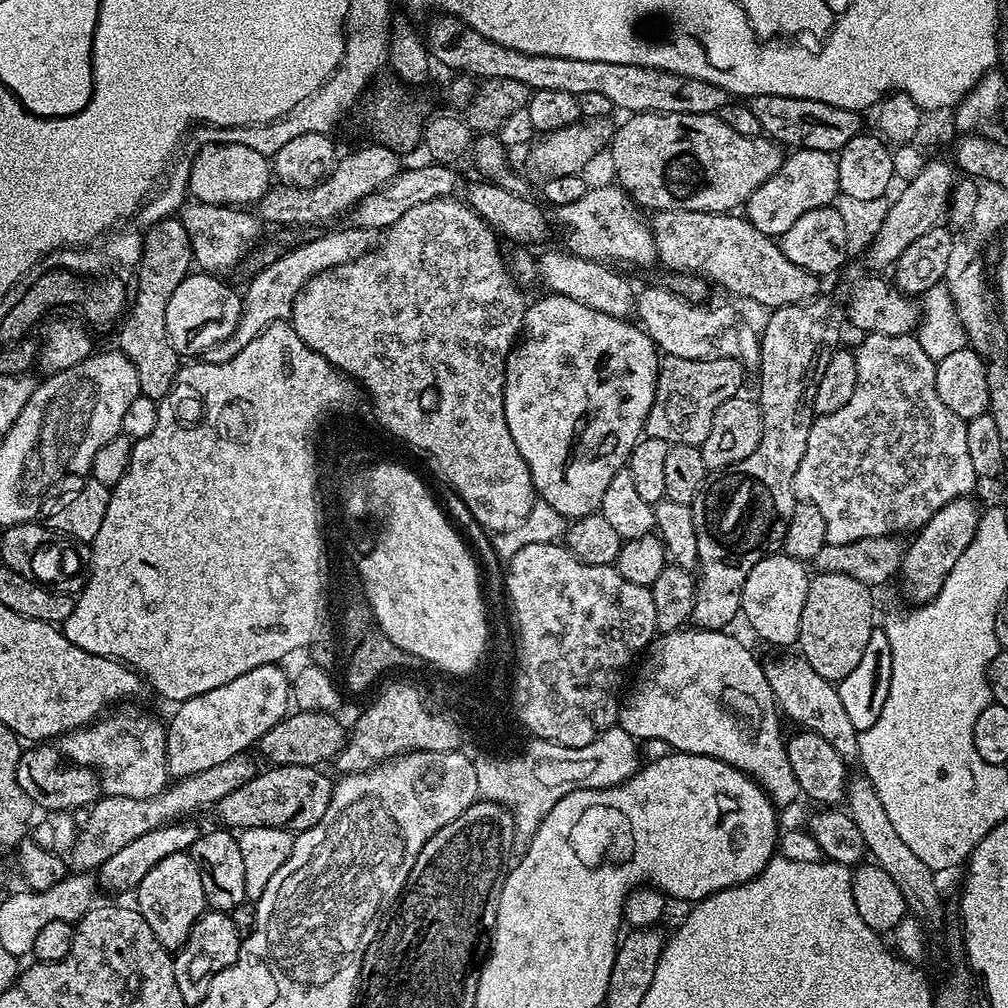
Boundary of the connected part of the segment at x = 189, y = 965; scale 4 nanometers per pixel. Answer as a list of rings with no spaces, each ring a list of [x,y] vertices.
[[[208,910],[198,918],[188,940],[172,957],[174,982],[178,982],[185,1005],[194,1006],[202,1002],[202,998],[206,998],[206,990],[210,990],[210,982],[214,982],[214,974],[236,963],[241,939],[242,933],[236,929],[229,913]]]

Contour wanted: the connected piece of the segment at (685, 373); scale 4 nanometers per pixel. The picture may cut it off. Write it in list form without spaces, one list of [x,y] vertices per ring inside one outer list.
[[[661,355],[654,390],[654,406],[650,406],[644,432],[654,438],[662,438],[669,445],[704,444],[718,406],[737,396],[743,389],[740,387],[744,384],[744,371],[746,368],[741,361],[730,358],[699,361],[698,358]]]

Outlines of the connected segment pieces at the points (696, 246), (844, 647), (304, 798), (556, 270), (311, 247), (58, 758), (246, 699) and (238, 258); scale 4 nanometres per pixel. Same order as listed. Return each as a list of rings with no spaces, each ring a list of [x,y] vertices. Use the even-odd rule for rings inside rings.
[[[666,210],[651,217],[659,263],[677,272],[703,276],[736,296],[745,296],[765,310],[803,304],[821,291],[821,281],[802,266],[794,266],[773,237],[762,234],[740,214]]]
[[[816,572],[809,579],[806,606],[802,606],[798,652],[803,660],[814,666],[816,673],[822,674],[822,678],[838,682],[858,666],[874,630],[872,594],[871,587],[848,574]]]
[[[273,765],[259,771],[248,783],[230,792],[214,806],[221,825],[234,830],[246,828],[286,828],[299,834],[316,825],[326,814],[335,788],[319,767]]]
[[[550,250],[537,257],[537,277],[547,291],[574,298],[599,312],[629,317],[635,309],[635,291],[631,284],[611,265],[577,256],[566,250]]]
[[[343,226],[333,232],[324,232],[289,252],[281,251],[274,262],[265,264],[255,273],[256,276],[248,284],[248,293],[243,293],[244,309],[240,320],[231,336],[215,344],[206,354],[209,364],[226,362],[246,346],[246,342],[254,342],[260,332],[265,332],[271,324],[287,321],[292,314],[292,304],[298,298],[298,294],[318,274],[330,270],[334,266],[342,266],[346,262],[354,262],[371,252],[378,243],[378,232],[374,228],[354,228]]]
[[[40,742],[21,751],[18,758],[18,786],[26,790],[37,809],[49,812],[67,812],[74,808],[84,810],[102,796],[100,777],[91,768],[66,762],[59,747],[48,742]]]
[[[280,664],[258,666],[254,670],[246,670],[246,674],[238,674],[238,678],[234,678],[234,682],[226,682],[226,686],[214,686],[214,690],[206,690],[206,694],[198,694],[189,700],[179,701],[175,705],[176,720],[169,719],[166,724],[169,777],[181,778],[198,774],[200,770],[209,770],[210,766],[221,765],[224,759],[232,758],[239,752],[247,753],[264,737],[266,730],[270,730],[289,715],[292,685],[289,673],[284,673],[282,669]]]
[[[204,204],[201,207],[188,208],[184,218],[195,245],[192,258],[195,267],[201,272],[228,274],[224,272],[232,272],[239,264],[247,261],[253,249],[261,243],[260,217],[240,206]]]

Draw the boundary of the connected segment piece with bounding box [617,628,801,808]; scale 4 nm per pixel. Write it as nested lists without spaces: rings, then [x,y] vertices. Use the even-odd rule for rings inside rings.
[[[683,628],[657,635],[645,649],[641,662],[639,678],[621,701],[617,725],[635,740],[660,739],[673,751],[713,757],[734,765],[751,776],[778,808],[799,798],[801,790],[790,767],[773,691],[766,681],[763,663],[746,645],[721,629]]]

